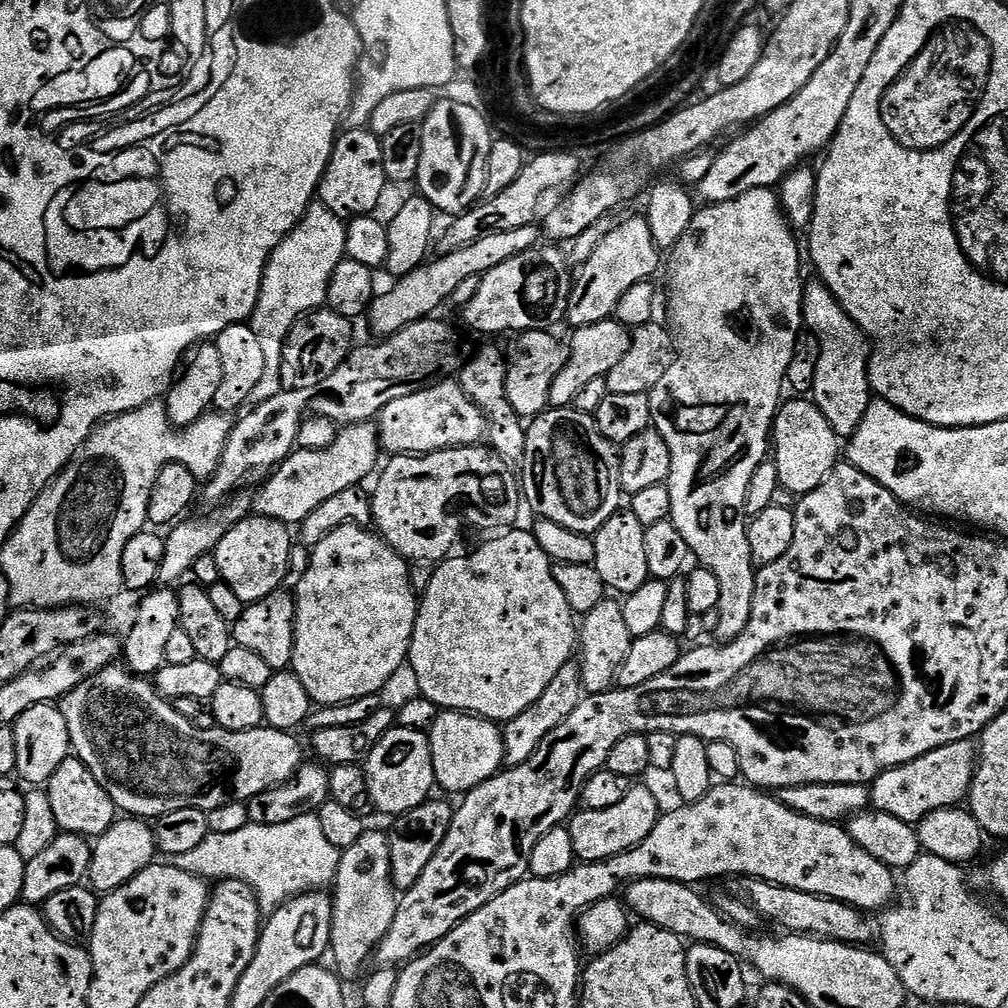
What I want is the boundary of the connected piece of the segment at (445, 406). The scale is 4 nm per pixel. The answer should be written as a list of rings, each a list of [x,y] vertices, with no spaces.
[[[441,382],[387,404],[380,411],[378,431],[385,453],[414,456],[479,445],[486,436],[486,421],[480,407],[460,389],[459,383]]]

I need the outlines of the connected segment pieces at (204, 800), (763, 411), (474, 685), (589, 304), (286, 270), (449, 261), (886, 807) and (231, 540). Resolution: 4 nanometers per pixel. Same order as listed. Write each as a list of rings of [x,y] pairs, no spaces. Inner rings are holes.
[[[124,666],[104,668],[98,674],[94,674],[94,678],[86,678],[86,682],[82,682],[82,686],[70,690],[70,694],[66,694],[64,699],[59,701],[58,707],[62,718],[66,718],[66,730],[70,730],[70,742],[75,759],[81,760],[90,770],[90,774],[94,774],[94,778],[98,778],[98,782],[106,790],[106,794],[110,794],[110,798],[116,804],[117,809],[132,818],[155,818],[170,814],[173,810],[190,810],[191,808],[209,812],[218,806],[226,806],[235,800],[247,802],[253,800],[255,796],[269,792],[271,788],[286,783],[300,769],[302,763],[300,744],[295,740],[295,735],[292,732],[279,732],[277,728],[267,726],[246,730],[245,732],[231,732],[215,726],[196,729],[197,725],[193,721],[182,718],[182,714],[178,714],[178,710],[174,710],[172,703],[165,700],[156,691],[155,683],[149,682],[143,676],[133,675]]]
[[[759,188],[758,190],[750,190],[747,194],[738,194],[738,198],[730,198],[730,202],[718,202],[701,207],[692,216],[690,226],[686,226],[686,234],[682,234],[682,238],[678,238],[678,242],[670,249],[666,256],[666,270],[668,266],[668,320],[672,337],[676,340],[676,361],[674,366],[670,366],[670,370],[666,370],[662,382],[658,382],[658,386],[654,386],[648,396],[648,401],[652,407],[652,424],[658,434],[662,434],[662,438],[666,442],[666,446],[670,446],[670,474],[666,481],[670,490],[670,506],[672,507],[672,515],[670,517],[674,526],[678,526],[678,534],[682,534],[682,538],[686,538],[686,546],[689,553],[698,559],[699,567],[710,570],[710,574],[714,574],[714,578],[718,578],[718,606],[714,613],[716,619],[716,636],[717,641],[727,642],[738,638],[738,634],[742,634],[742,630],[746,630],[746,622],[750,622],[750,610],[754,606],[754,590],[756,589],[756,574],[758,571],[757,565],[752,563],[752,555],[750,554],[750,542],[748,541],[748,530],[746,527],[746,513],[744,511],[744,503],[746,502],[746,494],[750,486],[750,478],[754,478],[754,470],[758,470],[758,466],[765,463],[767,454],[770,452],[770,437],[772,434],[772,422],[776,418],[776,410],[782,403],[782,395],[780,391],[784,388],[784,375],[788,372],[788,367],[792,364],[792,355],[796,352],[796,339],[802,333],[802,325],[804,323],[804,284],[800,280],[800,252],[802,256],[802,244],[796,241],[797,233],[794,231],[791,224],[788,222],[786,209],[780,202],[780,197],[773,189]]]
[[[508,530],[497,535],[500,536],[497,540],[486,541],[481,548],[474,549],[469,556],[452,554],[439,561],[430,578],[430,586],[426,586],[422,599],[419,601],[412,644],[408,647],[407,663],[410,668],[412,664],[412,672],[416,675],[416,684],[420,687],[417,688],[419,695],[434,702],[441,710],[471,712],[474,716],[480,716],[483,720],[493,722],[507,722],[518,718],[518,714],[522,714],[522,710],[534,706],[534,702],[538,702],[538,698],[542,698],[542,690],[546,690],[546,686],[550,686],[550,682],[554,682],[554,674],[558,674],[558,670],[562,670],[562,666],[566,666],[577,651],[578,624],[566,602],[566,594],[562,594],[562,586],[558,586],[552,573],[554,561],[542,550],[542,546],[538,546],[531,531],[516,531]]]
[[[640,215],[619,221],[616,228],[604,236],[586,263],[581,265],[581,274],[577,275],[568,300],[567,323],[577,329],[609,319],[622,296],[638,282],[655,277],[659,266],[661,269],[662,252],[656,247],[647,217]]]
[[[313,201],[298,226],[275,248],[274,254],[268,259],[258,302],[250,321],[250,327],[254,330],[261,351],[265,355],[265,369],[262,382],[258,382],[258,386],[254,386],[254,394],[250,394],[249,405],[266,402],[282,390],[280,367],[284,344],[300,317],[325,307],[330,278],[345,259],[346,228],[347,225],[341,217],[320,201]]]
[[[527,224],[526,226],[518,226],[518,230],[510,230],[506,234],[486,234],[486,238],[478,238],[478,242],[470,242],[470,246],[462,246],[453,252],[446,252],[435,258],[429,259],[420,265],[410,274],[399,277],[395,281],[393,288],[388,288],[373,296],[372,305],[368,307],[366,313],[366,321],[372,327],[373,337],[387,338],[398,334],[406,326],[410,326],[419,320],[429,319],[433,315],[435,308],[440,308],[445,303],[451,301],[454,290],[458,290],[458,285],[466,282],[466,278],[482,277],[490,270],[494,270],[494,266],[502,266],[502,262],[506,262],[510,258],[514,258],[523,252],[533,251],[541,243],[542,232],[536,224]]]
[[[959,740],[930,754],[922,754],[922,758],[914,758],[914,762],[886,770],[870,785],[871,807],[894,818],[902,818],[907,824],[919,825],[934,810],[955,808],[965,803],[976,773],[977,759],[977,745],[972,740]]]
[[[250,514],[231,528],[222,542],[218,542],[214,555],[221,581],[230,586],[246,606],[281,591],[294,543],[294,536],[288,532],[291,532],[289,525],[282,521]]]

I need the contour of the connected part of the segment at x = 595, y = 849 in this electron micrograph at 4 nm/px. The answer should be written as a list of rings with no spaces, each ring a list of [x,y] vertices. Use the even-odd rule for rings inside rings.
[[[634,786],[622,798],[622,802],[610,806],[606,810],[580,810],[571,817],[567,825],[570,830],[570,838],[574,838],[574,850],[576,859],[580,862],[591,862],[593,860],[609,860],[611,856],[622,854],[650,834],[654,826],[660,821],[662,807],[656,801],[656,796],[648,788]]]

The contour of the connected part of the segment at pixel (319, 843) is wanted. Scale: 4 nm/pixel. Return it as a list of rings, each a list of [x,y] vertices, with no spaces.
[[[309,814],[281,824],[253,824],[250,822],[242,830],[234,830],[234,834],[209,832],[201,844],[194,846],[194,850],[190,850],[190,854],[175,857],[174,867],[178,870],[186,870],[208,882],[241,880],[246,886],[252,888],[252,893],[256,895],[256,901],[260,903],[261,913],[271,914],[288,900],[293,900],[295,896],[303,896],[305,892],[327,889],[338,874],[340,854],[341,849],[335,848],[326,839],[319,815]]]

